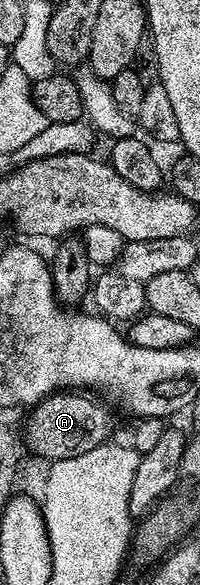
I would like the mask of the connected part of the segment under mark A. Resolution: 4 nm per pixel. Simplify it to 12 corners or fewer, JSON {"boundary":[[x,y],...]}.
{"boundary":[[91,392],[36,402],[23,434],[53,464],[108,441],[112,407]]}

